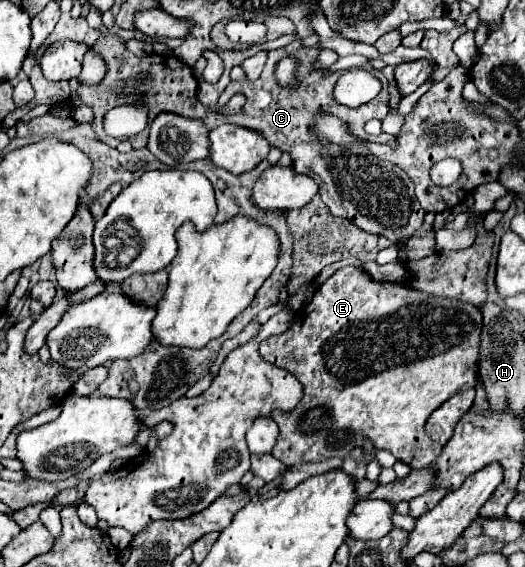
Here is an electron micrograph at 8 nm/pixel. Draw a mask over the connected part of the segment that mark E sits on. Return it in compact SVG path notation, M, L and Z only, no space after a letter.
M348 265L348 267L342 267L338 269L316 293L314 297L310 299L308 305L304 305L302 309L298 309L294 313L294 323L288 331L284 331L282 335L276 335L276 337L268 337L262 345L260 345L260 355L290 371L298 381L302 381L304 385L304 399L302 403L290 411L290 413L282 413L282 411L274 411L274 421L278 423L280 427L280 437L278 437L278 443L274 445L272 453L276 455L276 459L280 459L284 465L292 467L292 465L298 465L300 461L324 461L324 459L330 459L330 457L346 457L348 451L352 451L356 445L360 445L360 439L366 435L374 441L374 447L378 449L388 449L398 461L414 467L414 469L420 469L420 467L426 467L430 465L442 451L442 447L438 443L434 443L426 431L424 431L424 425L426 425L426 419L432 415L432 411L436 411L444 401L448 401L452 395L456 395L458 391L466 391L466 389L472 389L476 387L476 383L480 381L480 367L478 367L478 351L480 351L480 333L482 333L482 311L480 307L476 305L470 305L470 303L462 303L462 301L456 301L456 299L444 299L444 297L434 297L434 295L426 295L426 293L420 293L420 291L410 291L398 283L386 283L386 281L376 281L372 279L368 273L362 273L360 269Z

